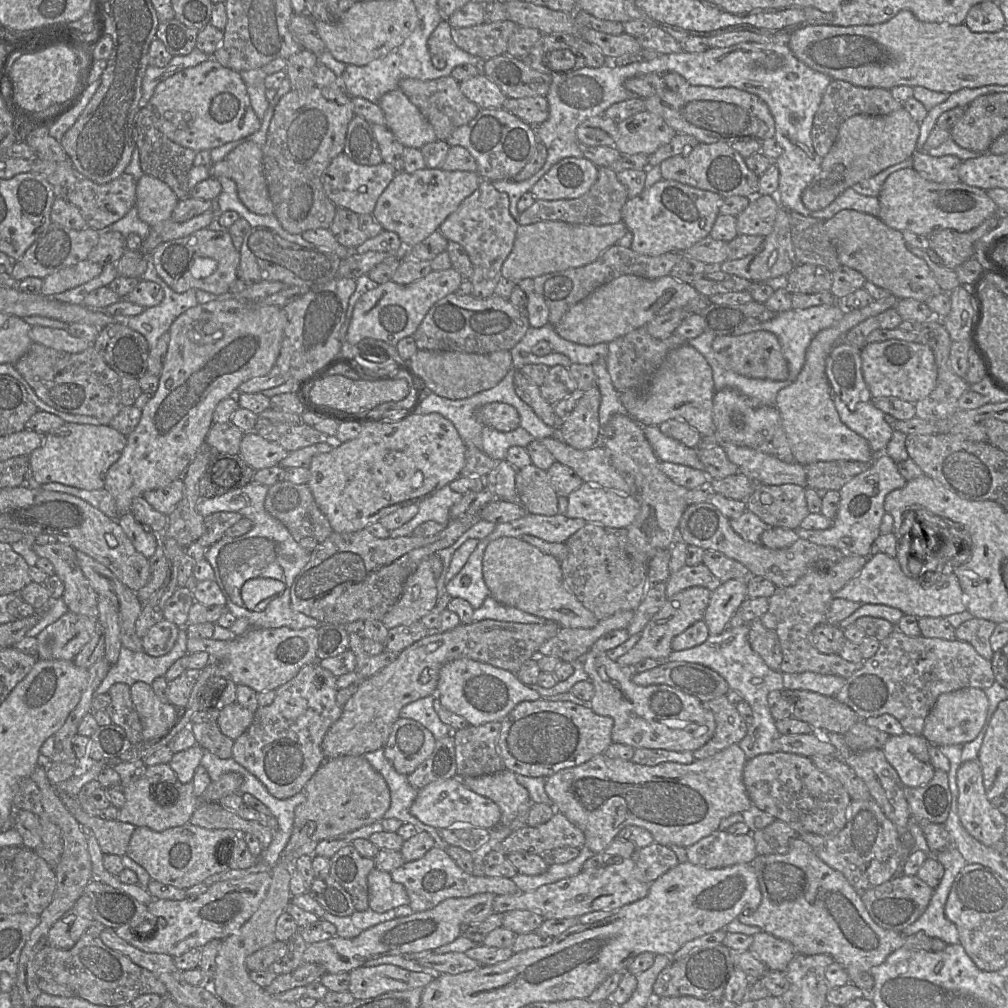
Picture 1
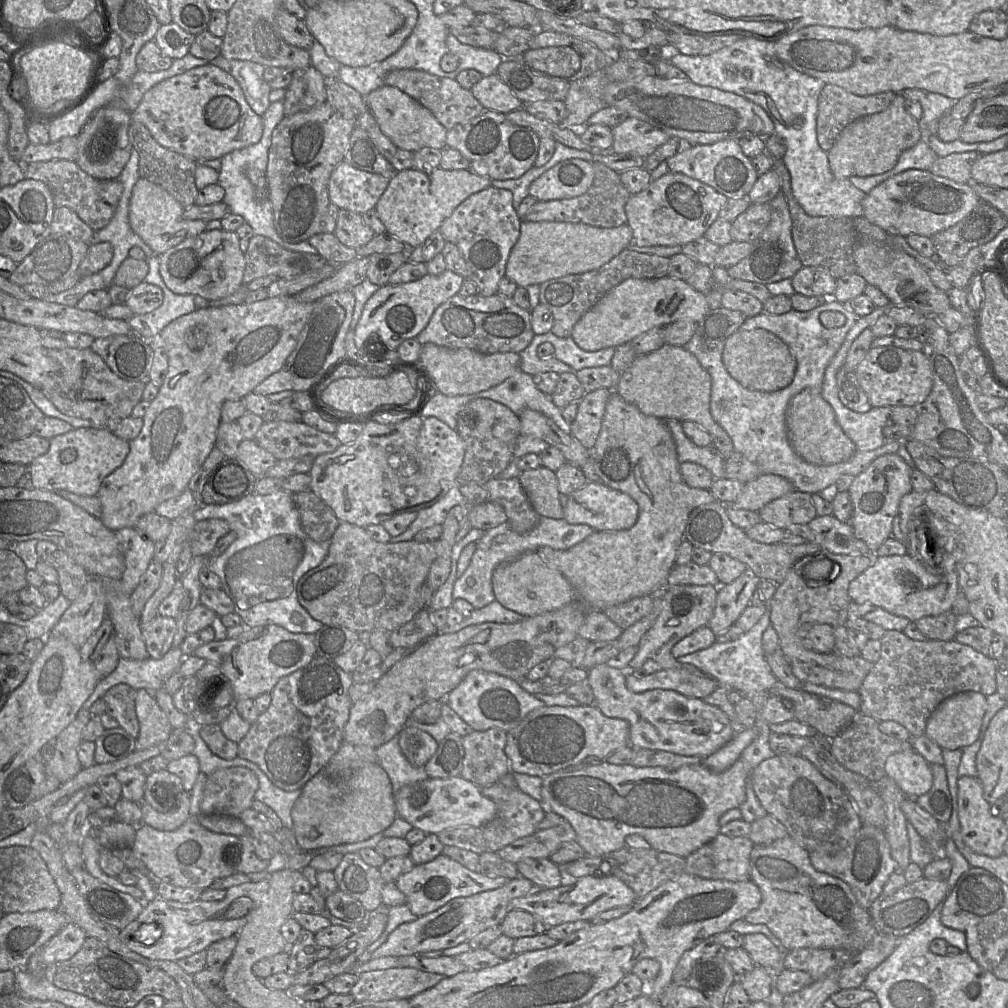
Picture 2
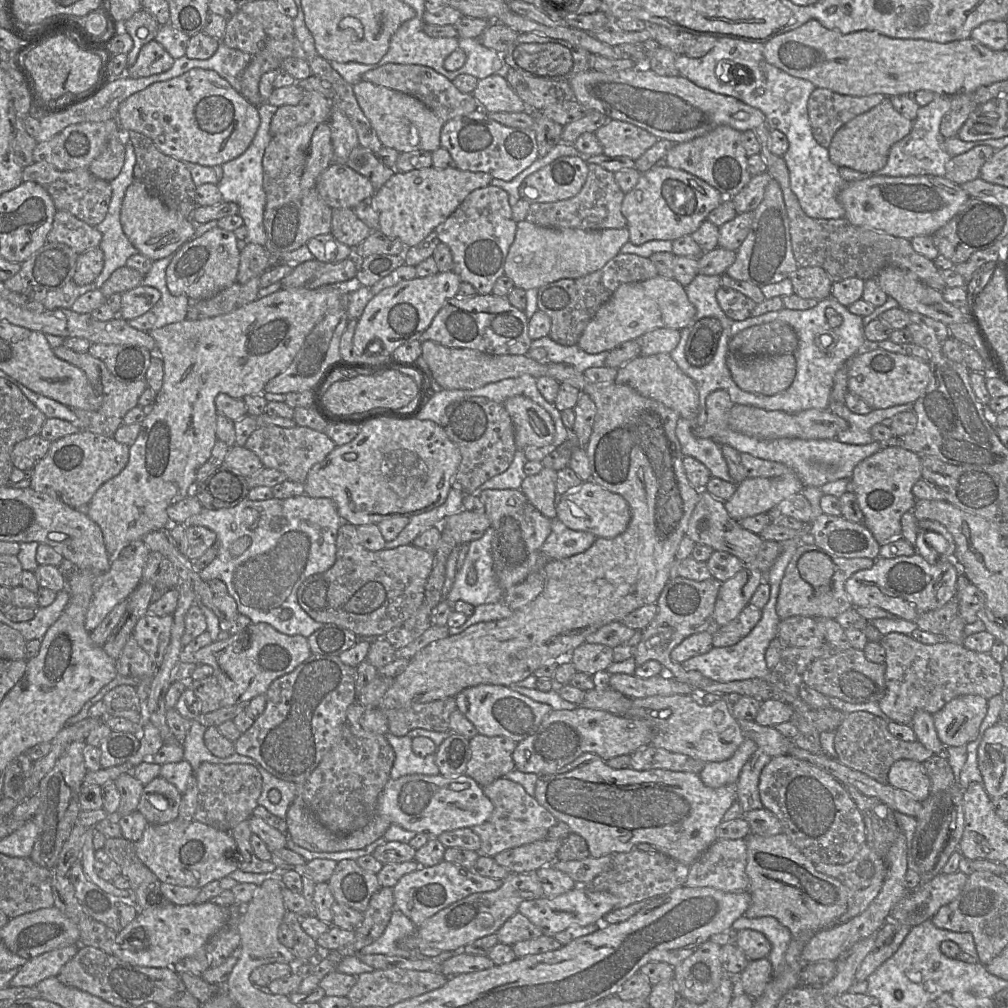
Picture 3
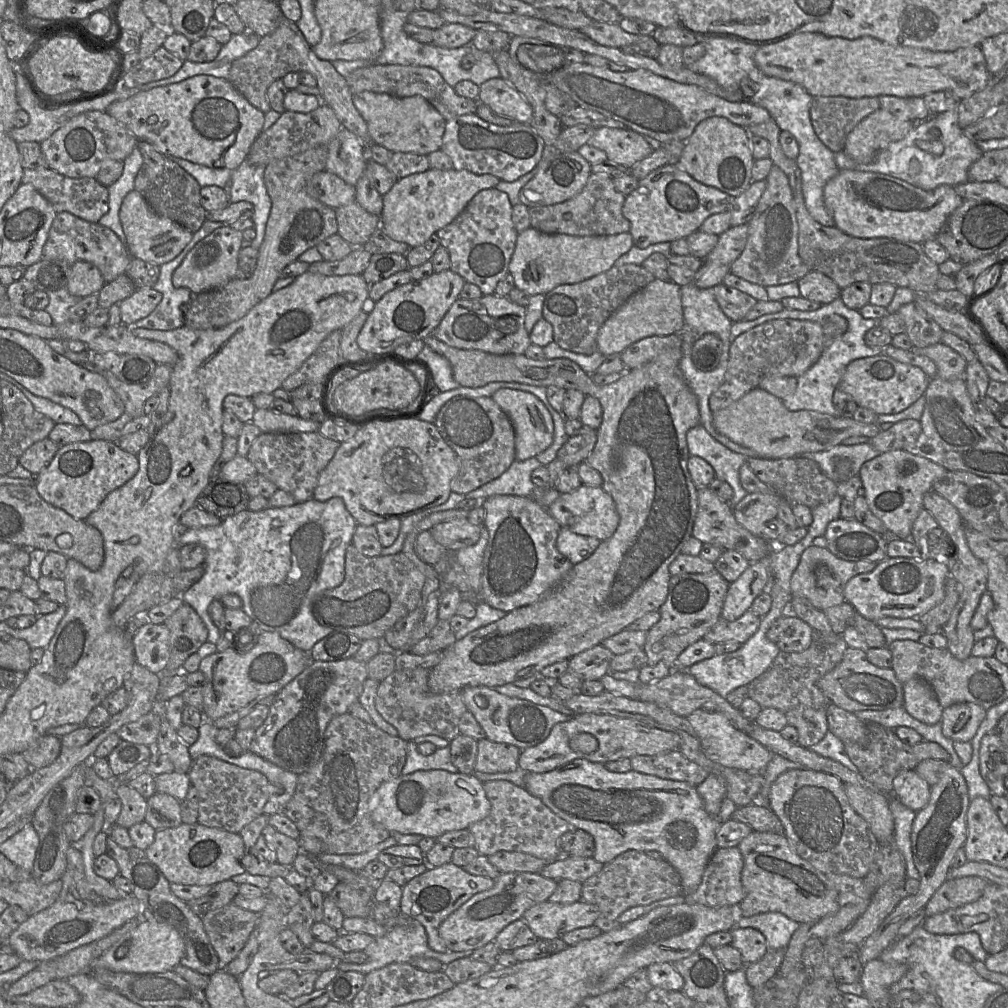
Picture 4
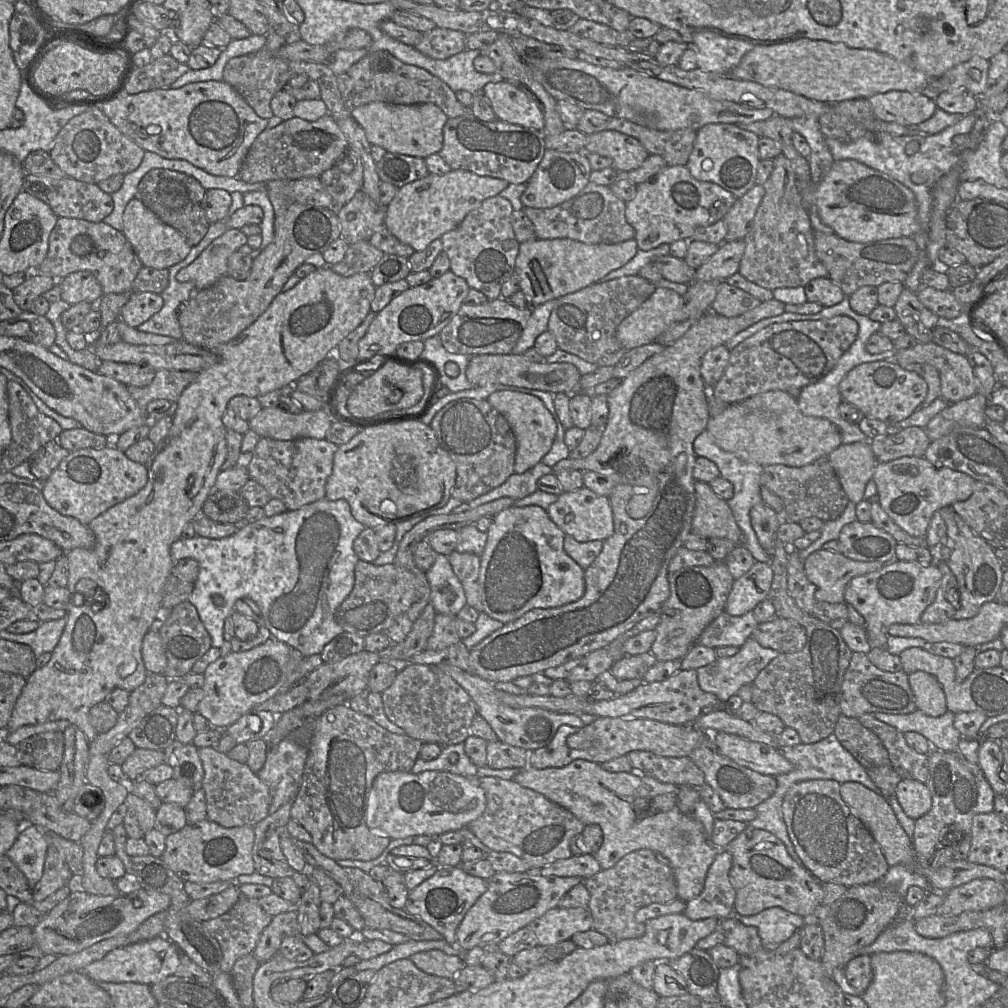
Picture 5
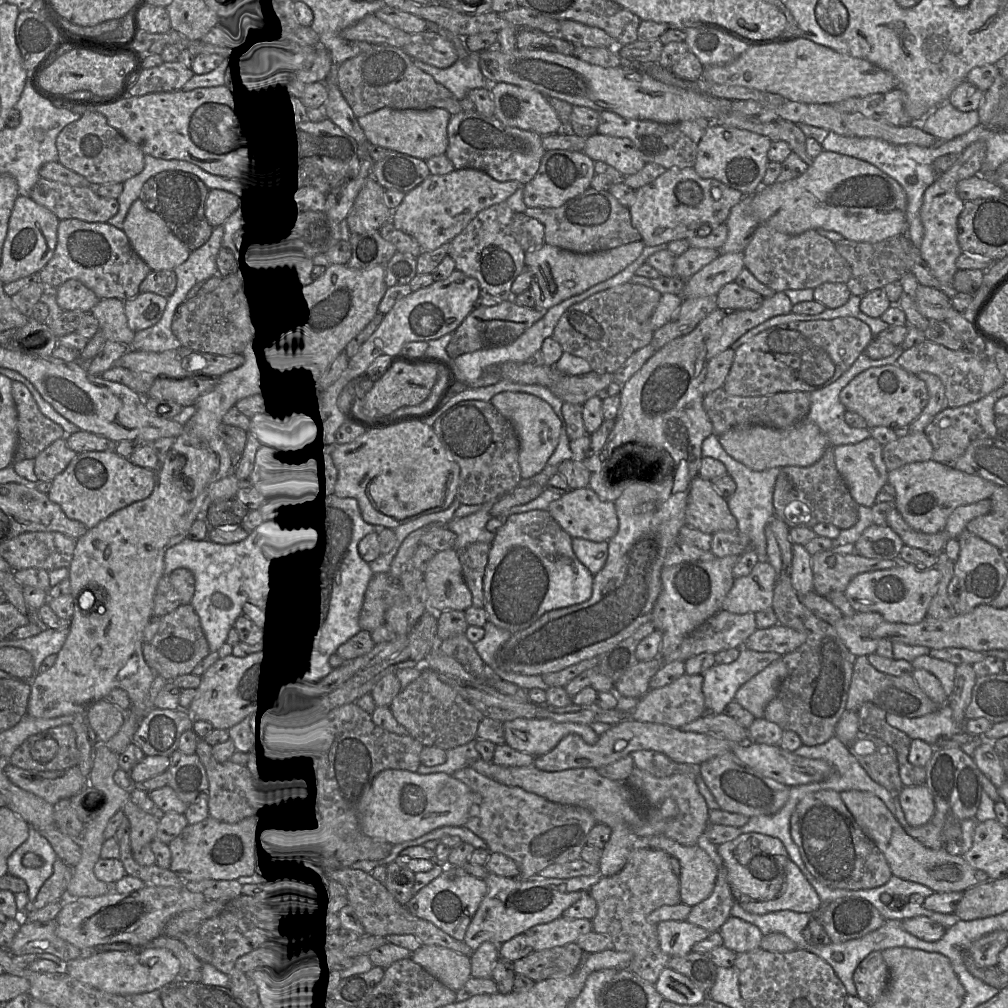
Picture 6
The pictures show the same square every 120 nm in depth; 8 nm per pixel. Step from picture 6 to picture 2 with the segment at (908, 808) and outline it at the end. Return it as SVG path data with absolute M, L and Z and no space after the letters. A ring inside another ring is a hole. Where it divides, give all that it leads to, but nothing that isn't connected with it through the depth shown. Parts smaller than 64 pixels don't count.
M915 750L904 751L887 758L885 772L908 798L917 798L927 793L933 784L930 765Z

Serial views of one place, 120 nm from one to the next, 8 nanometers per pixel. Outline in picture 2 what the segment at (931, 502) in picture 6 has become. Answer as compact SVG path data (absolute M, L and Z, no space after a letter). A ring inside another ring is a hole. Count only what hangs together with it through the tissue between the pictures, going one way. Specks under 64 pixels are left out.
M897 453L884 454L859 473L847 490L853 505L850 524L855 536L866 543L870 553L875 552L887 538L892 537L892 522L898 514L901 498L912 490L912 470Z

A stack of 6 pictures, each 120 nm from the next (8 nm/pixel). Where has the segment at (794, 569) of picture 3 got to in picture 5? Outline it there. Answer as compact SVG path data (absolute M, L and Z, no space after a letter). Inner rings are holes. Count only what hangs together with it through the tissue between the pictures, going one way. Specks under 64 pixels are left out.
M824 549L816 550L804 560L804 571L814 586L816 601L845 602L844 593L850 580L882 569L887 563L853 560Z

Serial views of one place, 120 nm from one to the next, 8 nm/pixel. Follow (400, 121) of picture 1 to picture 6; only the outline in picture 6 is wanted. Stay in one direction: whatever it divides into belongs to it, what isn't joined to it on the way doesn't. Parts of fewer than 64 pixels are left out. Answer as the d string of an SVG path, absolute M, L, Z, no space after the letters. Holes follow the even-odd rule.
M382 108L357 118L357 121L370 144L427 160L445 154L448 146L447 126L451 116L442 108L426 110Z

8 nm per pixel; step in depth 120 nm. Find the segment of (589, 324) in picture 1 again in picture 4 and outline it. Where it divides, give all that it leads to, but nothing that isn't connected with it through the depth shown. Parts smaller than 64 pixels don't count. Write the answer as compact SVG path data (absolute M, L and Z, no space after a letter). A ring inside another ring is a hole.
M655 278L633 294L604 322L597 335L597 349L604 356L621 354L628 346L643 338L679 334L685 329L681 287L671 280Z

